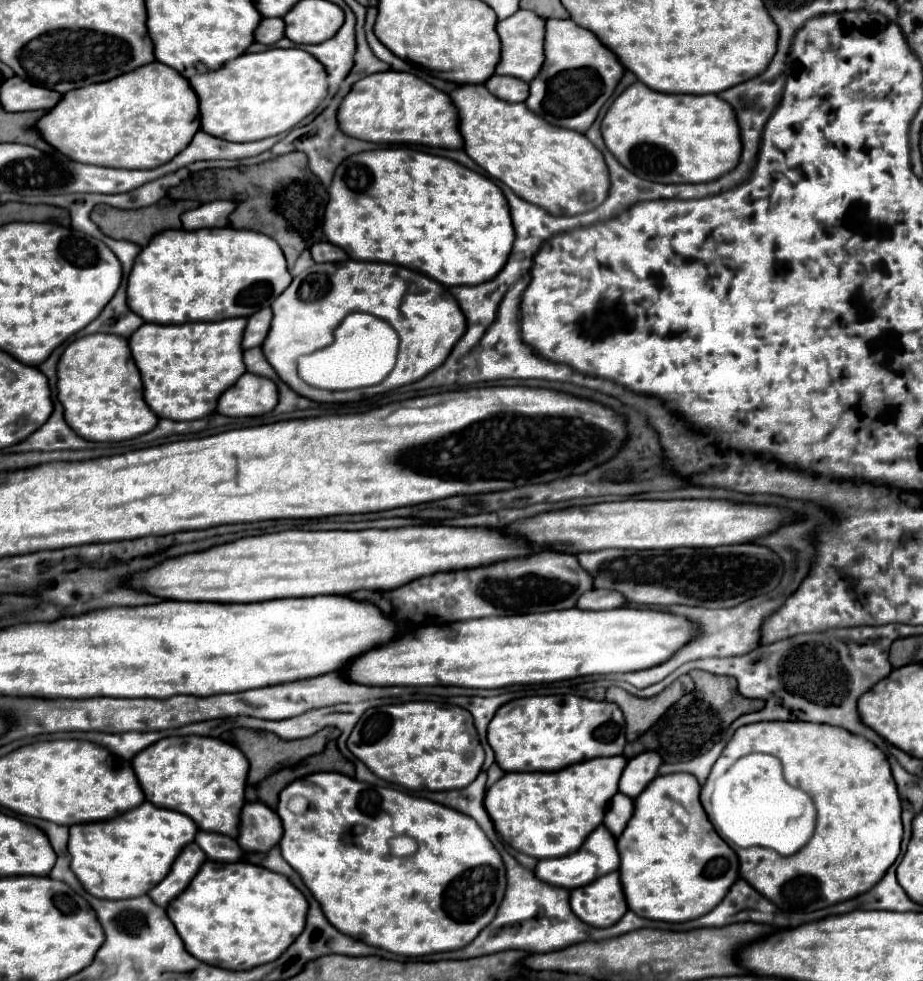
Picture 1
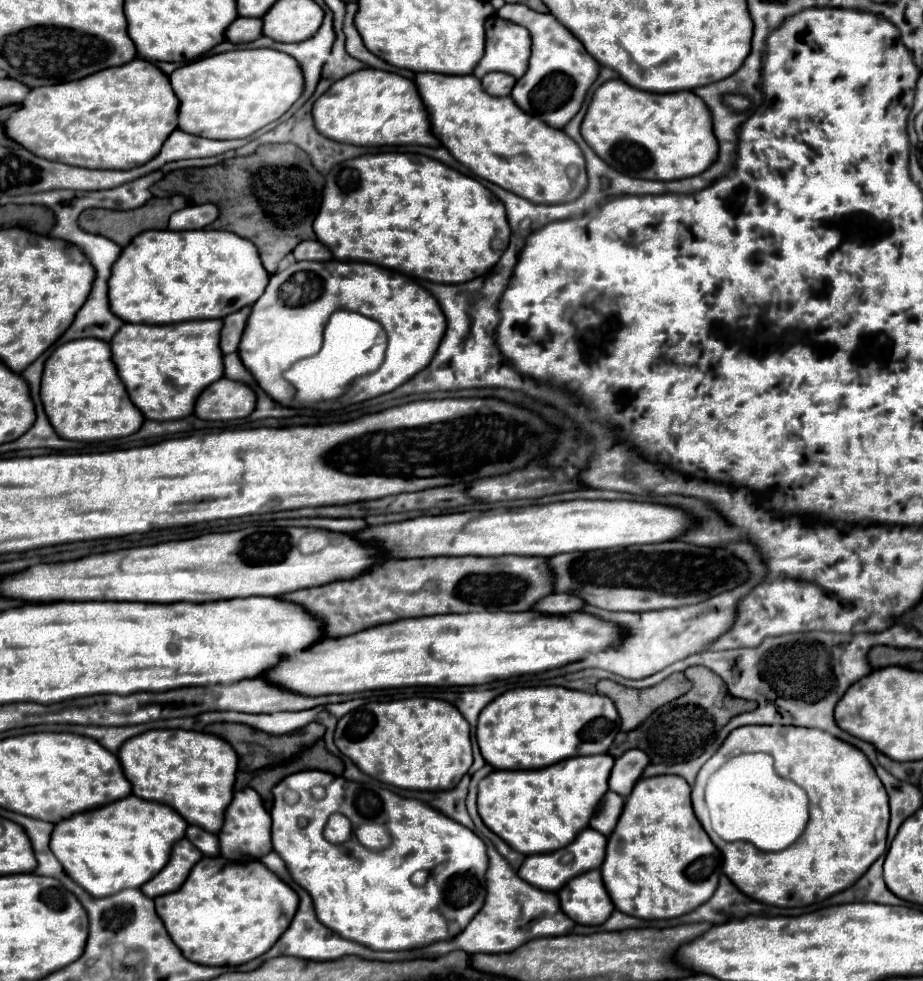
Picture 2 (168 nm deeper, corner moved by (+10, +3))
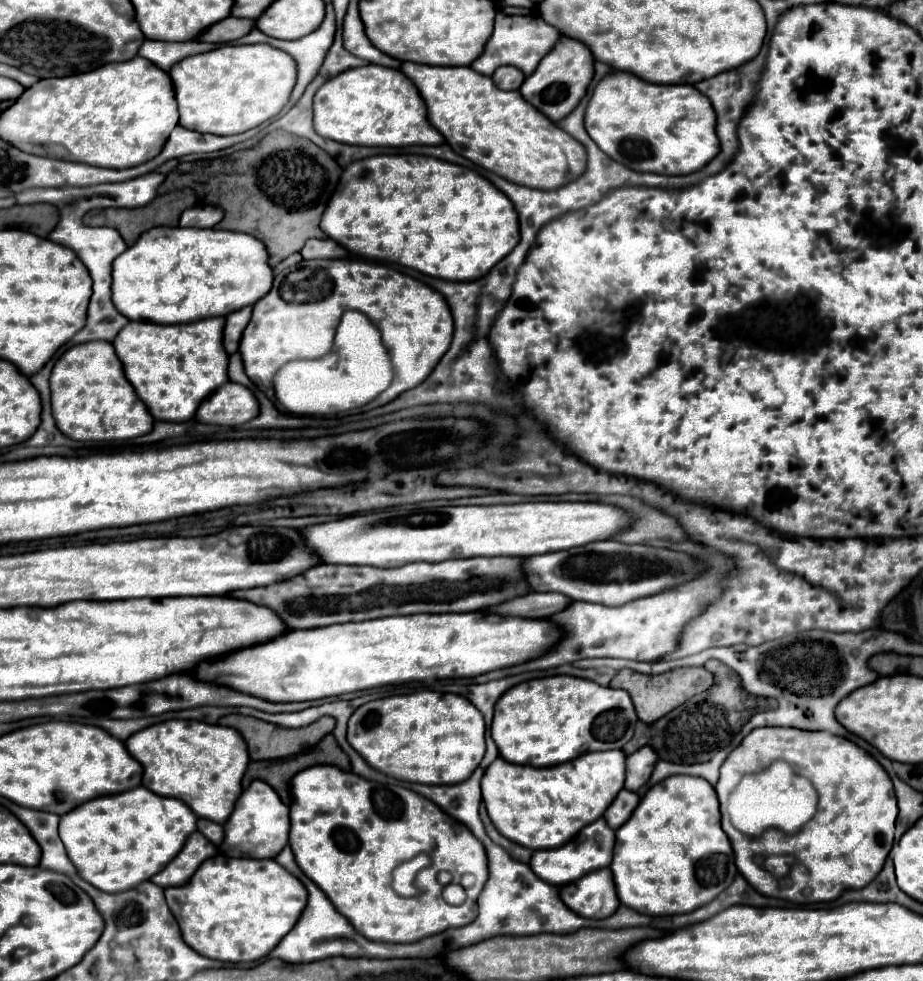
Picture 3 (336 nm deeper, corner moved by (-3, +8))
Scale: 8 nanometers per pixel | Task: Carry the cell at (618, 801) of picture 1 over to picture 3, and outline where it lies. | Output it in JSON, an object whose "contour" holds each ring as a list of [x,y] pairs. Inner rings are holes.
{"contour":[[[621,789],[619,795],[615,797],[615,801],[609,805],[609,809],[605,811],[605,821],[609,823],[611,829],[619,829],[635,811],[635,807],[639,805],[639,795],[627,789]]]}

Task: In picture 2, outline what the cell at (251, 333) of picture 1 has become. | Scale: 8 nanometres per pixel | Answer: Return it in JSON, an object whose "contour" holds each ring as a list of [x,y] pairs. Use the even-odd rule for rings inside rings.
{"contour":[[[242,308],[230,316],[224,318],[224,328],[222,328],[222,340],[220,340],[220,348],[224,354],[228,352],[236,352],[238,350],[238,344],[240,344],[240,338],[242,338],[242,332],[246,328],[246,322],[248,322],[248,316],[250,316],[250,310],[252,308]]]}

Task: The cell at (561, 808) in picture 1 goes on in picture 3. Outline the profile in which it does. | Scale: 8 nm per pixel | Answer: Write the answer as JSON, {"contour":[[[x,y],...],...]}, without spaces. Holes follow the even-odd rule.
{"contour":[[[597,751],[557,767],[529,767],[497,757],[481,779],[483,803],[493,825],[507,839],[529,849],[561,847],[613,803],[625,783],[625,759],[623,751]]]}

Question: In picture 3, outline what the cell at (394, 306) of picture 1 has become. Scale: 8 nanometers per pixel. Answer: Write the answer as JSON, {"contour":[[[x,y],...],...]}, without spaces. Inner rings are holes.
{"contour":[[[315,259],[311,263],[303,261],[301,265],[281,271],[275,277],[273,289],[253,305],[253,317],[239,343],[247,377],[257,385],[257,389],[271,397],[273,375],[289,361],[319,359],[325,355],[333,345],[341,315],[349,309],[365,313],[379,327],[383,343],[389,347],[393,359],[393,383],[381,399],[373,401],[373,407],[387,405],[403,391],[423,383],[449,349],[453,337],[453,317],[439,291],[433,291],[429,285],[377,263],[359,259]]]}

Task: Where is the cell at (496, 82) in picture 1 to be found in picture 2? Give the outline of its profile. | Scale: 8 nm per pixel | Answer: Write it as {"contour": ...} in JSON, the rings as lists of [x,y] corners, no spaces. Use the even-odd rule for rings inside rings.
{"contour":[[[490,72],[482,78],[482,84],[490,96],[510,96],[510,92],[516,84],[516,78],[510,74],[504,74],[504,72]]]}

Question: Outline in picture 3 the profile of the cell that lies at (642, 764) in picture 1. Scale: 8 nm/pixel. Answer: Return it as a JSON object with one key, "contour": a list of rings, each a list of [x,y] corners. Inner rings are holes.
{"contour":[[[643,747],[635,751],[633,755],[627,757],[627,779],[625,779],[625,789],[629,791],[639,791],[651,777],[653,767],[657,763],[657,755],[653,749]]]}

